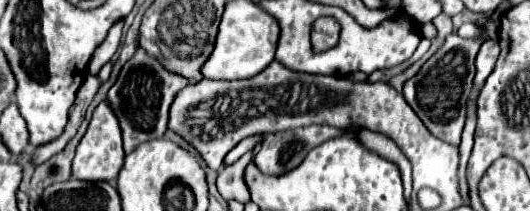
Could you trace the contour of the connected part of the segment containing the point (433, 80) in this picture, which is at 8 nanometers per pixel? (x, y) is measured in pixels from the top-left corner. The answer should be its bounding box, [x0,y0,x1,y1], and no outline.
[403,17,499,145]

